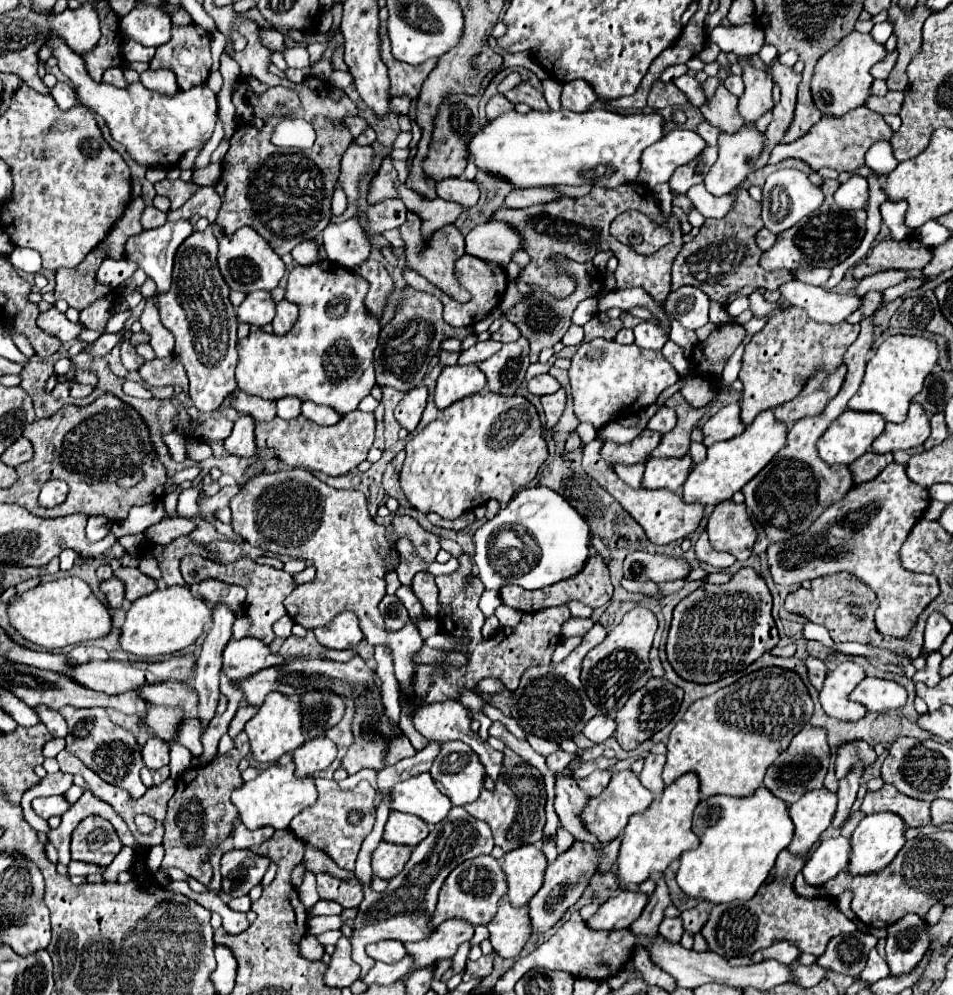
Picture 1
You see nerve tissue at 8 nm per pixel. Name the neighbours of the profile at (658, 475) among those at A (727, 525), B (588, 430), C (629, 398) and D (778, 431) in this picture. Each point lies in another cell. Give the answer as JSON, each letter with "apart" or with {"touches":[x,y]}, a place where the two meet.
{"A":"apart","B":"apart","C":"apart","D":{"touches":[687,476]}}

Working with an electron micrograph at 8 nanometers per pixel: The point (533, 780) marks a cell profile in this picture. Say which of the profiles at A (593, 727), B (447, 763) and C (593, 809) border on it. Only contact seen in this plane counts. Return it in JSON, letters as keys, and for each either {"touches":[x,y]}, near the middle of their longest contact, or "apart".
{"A":"apart","B":{"touches":[476,799]},"C":"apart"}

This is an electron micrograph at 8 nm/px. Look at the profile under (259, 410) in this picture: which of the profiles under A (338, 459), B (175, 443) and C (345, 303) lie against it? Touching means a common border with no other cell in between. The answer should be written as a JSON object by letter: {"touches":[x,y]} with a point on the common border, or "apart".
{"A":{"touches":[265,421]},"B":"apart","C":{"touches":[255,395]}}

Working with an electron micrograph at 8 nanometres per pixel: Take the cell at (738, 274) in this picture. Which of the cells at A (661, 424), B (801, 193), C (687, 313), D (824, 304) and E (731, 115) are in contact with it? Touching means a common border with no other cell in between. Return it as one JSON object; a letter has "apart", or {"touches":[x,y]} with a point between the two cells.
{"A":"apart","B":{"touches":[760,213]},"C":{"touches":[695,286]},"D":{"touches":[786,281]},"E":"apart"}

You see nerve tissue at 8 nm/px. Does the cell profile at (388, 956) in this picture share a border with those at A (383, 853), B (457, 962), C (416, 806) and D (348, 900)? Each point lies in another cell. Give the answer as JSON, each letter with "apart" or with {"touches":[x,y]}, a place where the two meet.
{"A":"apart","B":"apart","C":"apart","D":"apart"}

